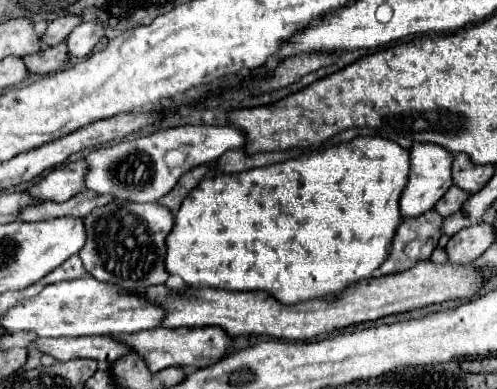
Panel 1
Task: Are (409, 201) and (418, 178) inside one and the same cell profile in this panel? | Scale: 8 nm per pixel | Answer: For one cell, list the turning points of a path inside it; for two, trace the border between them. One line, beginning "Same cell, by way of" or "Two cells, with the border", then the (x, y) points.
Same cell, by way of (413, 190)

